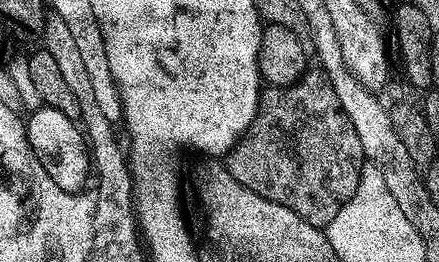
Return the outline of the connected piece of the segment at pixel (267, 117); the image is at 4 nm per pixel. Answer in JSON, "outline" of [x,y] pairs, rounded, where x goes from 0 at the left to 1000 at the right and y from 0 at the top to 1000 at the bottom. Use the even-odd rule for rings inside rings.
{"outline":[[[697,279],[670,328],[613,336],[597,355],[581,458],[549,538],[522,576],[517,630],[526,672],[535,672],[554,718],[572,718],[572,733],[590,733],[590,748],[626,763],[626,779],[645,779],[645,794],[663,794],[663,809],[690,824],[699,855],[747,870],[772,794],[809,748],[836,607],[809,489],[800,489],[800,458],[790,458],[772,397],[772,366],[763,366],[738,279],[720,279]]]}

